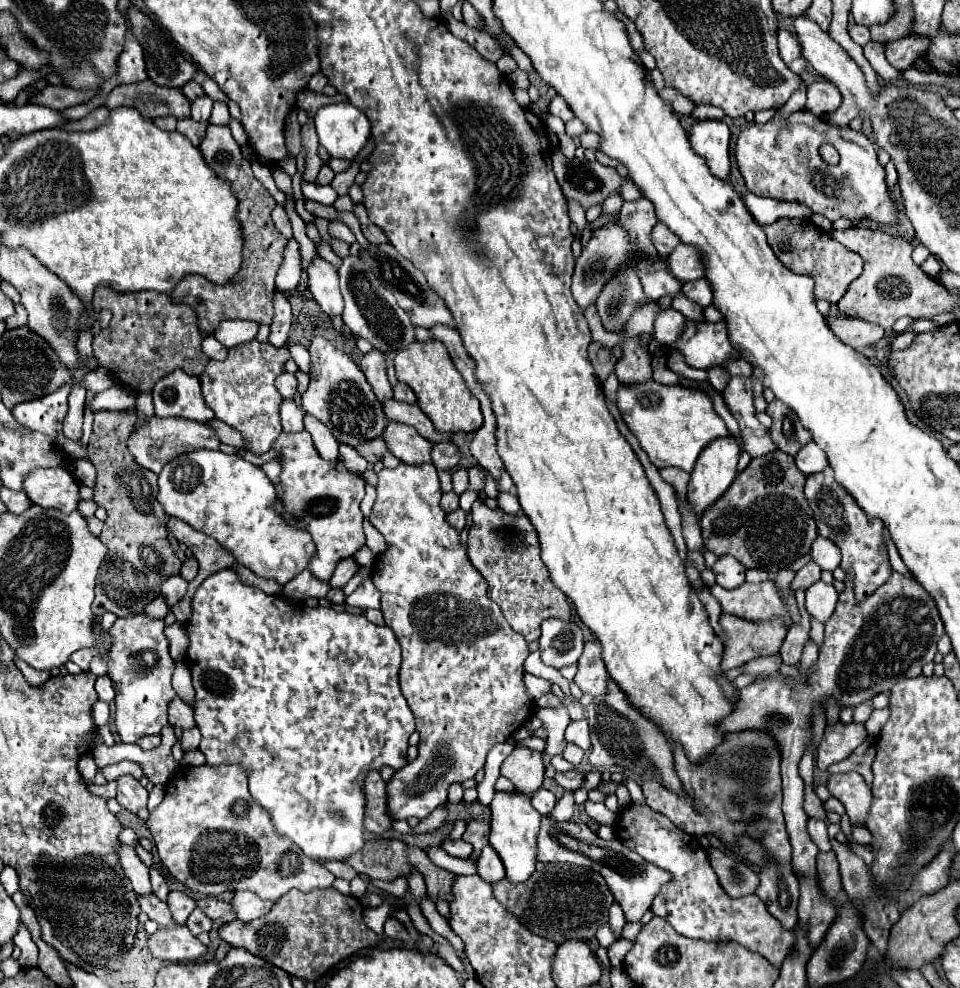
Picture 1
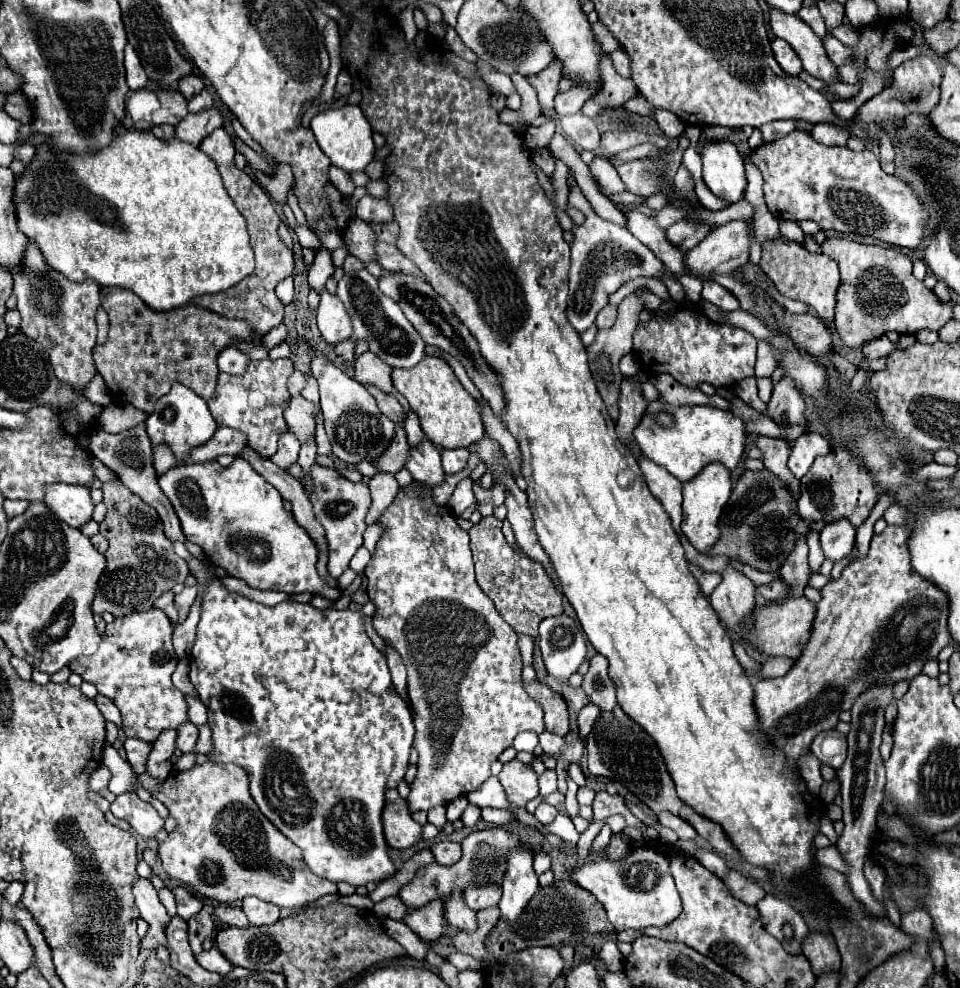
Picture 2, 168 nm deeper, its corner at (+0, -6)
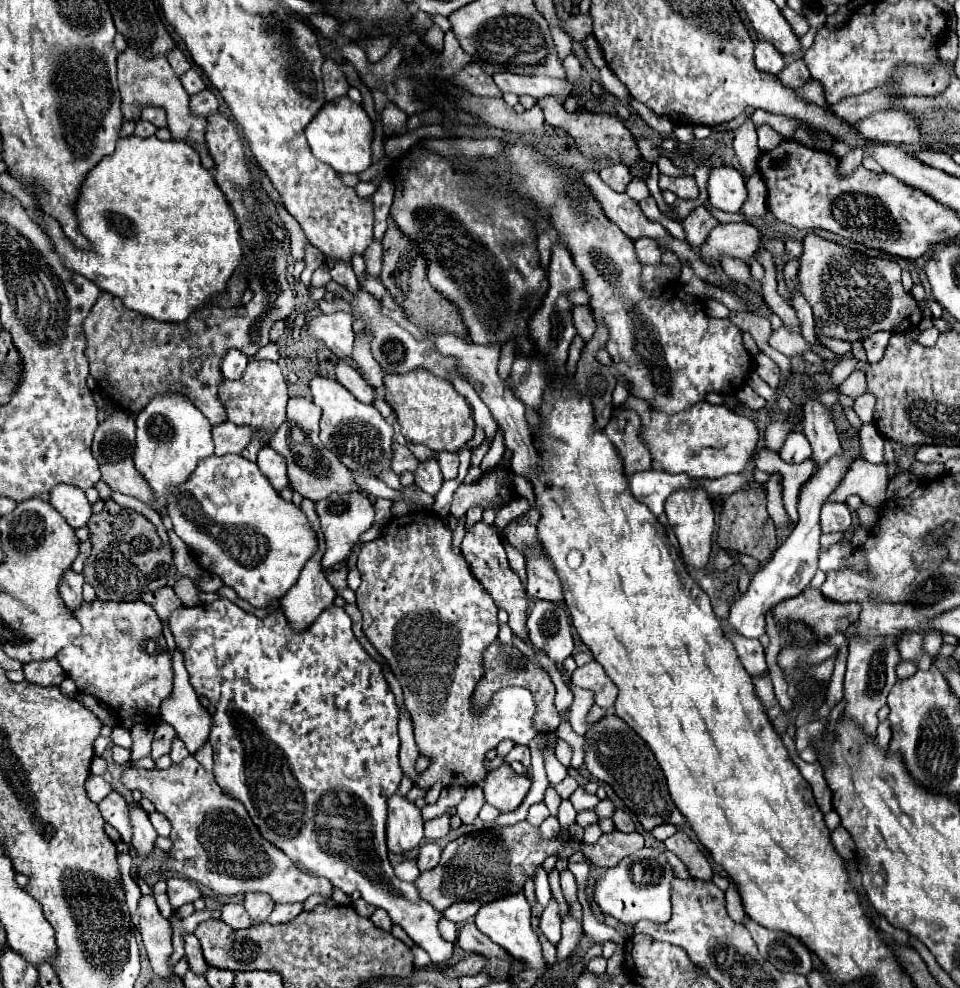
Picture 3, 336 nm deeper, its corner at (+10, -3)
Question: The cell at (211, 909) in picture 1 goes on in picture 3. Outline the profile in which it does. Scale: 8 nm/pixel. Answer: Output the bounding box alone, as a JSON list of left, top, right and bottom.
[221,903,251,929]

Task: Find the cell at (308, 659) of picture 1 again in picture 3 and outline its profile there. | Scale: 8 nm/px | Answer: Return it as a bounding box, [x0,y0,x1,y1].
[167,597,453,965]

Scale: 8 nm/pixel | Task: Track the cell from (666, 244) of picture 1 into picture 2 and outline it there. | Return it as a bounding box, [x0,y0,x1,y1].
[667,222,711,250]

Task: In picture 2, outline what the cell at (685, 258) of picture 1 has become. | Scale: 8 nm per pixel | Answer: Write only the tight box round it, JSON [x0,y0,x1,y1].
[687,222,749,276]

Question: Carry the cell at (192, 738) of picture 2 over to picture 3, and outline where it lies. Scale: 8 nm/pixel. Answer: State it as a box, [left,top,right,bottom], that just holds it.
[169,737,189,763]

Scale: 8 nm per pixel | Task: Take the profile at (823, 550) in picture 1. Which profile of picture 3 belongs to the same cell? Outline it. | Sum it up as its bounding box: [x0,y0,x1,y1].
[821,503,851,533]

